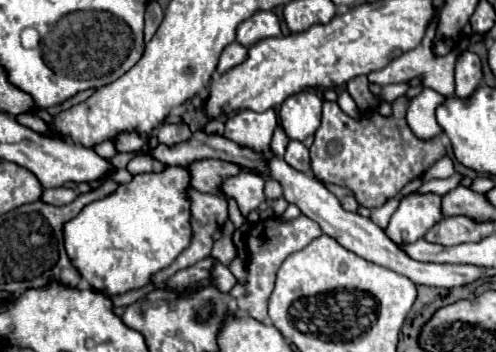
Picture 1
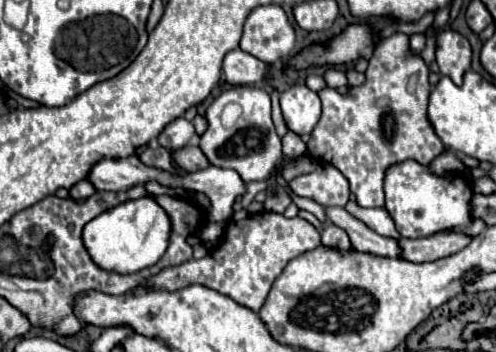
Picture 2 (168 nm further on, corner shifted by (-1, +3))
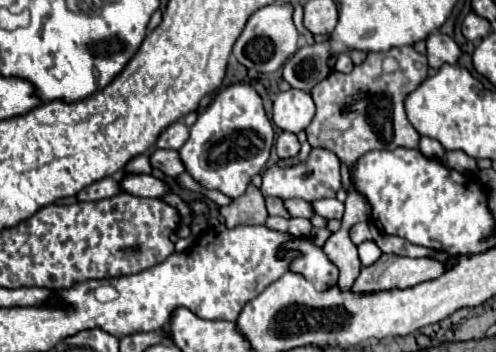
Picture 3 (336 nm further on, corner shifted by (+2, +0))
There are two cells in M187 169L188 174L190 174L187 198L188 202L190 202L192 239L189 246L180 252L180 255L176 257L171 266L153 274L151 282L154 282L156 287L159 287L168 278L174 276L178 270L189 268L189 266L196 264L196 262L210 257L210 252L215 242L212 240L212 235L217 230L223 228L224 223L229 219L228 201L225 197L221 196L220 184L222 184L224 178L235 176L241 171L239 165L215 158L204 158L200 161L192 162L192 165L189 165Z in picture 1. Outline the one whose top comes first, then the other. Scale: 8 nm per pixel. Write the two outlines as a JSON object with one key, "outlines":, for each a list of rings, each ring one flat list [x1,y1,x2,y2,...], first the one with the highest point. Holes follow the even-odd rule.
{"outlines":[[[204,158,192,162,192,165,189,165,187,169,190,174,189,187,218,196,221,195,220,184,224,178,235,176,241,171,239,165,215,158]],[[189,187,187,188,187,198,188,202,190,202,192,239,189,246,180,252,180,255,176,257,171,266,163,268,153,274,151,282,154,282,156,287,159,287,164,281,168,280,168,278,174,276,178,270,189,268,189,266,196,264,196,262,203,260,204,258,209,258,213,248,212,246,215,242,212,240,212,235,217,230,223,228,224,223,229,219,228,201,225,197,216,194,203,193]]]}

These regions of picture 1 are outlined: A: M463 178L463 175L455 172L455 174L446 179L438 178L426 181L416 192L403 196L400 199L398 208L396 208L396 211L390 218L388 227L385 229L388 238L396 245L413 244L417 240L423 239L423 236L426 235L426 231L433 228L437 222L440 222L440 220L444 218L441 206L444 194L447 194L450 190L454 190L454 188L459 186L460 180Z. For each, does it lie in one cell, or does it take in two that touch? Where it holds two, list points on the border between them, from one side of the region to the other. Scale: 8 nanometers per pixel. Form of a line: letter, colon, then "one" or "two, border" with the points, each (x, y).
A: two, border (416, 192), (426, 193), (431, 191), (442, 196)

